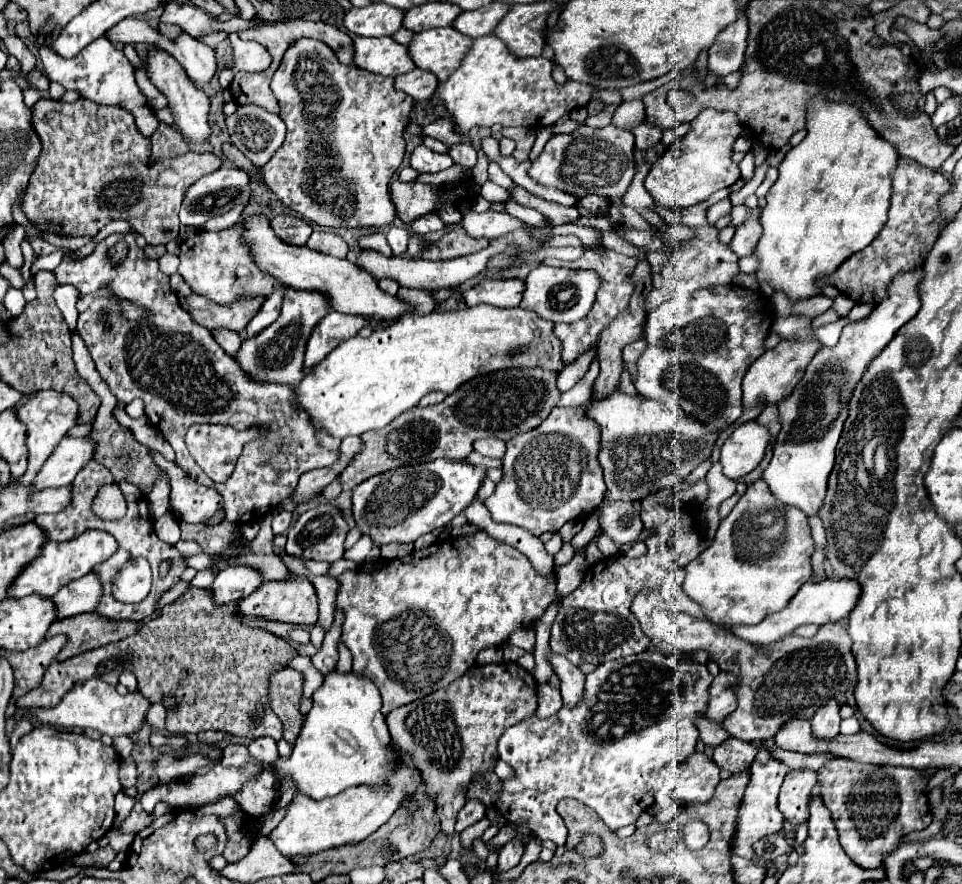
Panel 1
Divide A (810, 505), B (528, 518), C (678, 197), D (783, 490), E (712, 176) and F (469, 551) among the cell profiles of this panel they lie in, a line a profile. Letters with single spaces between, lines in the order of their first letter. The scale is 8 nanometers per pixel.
A D
B
C E
F

